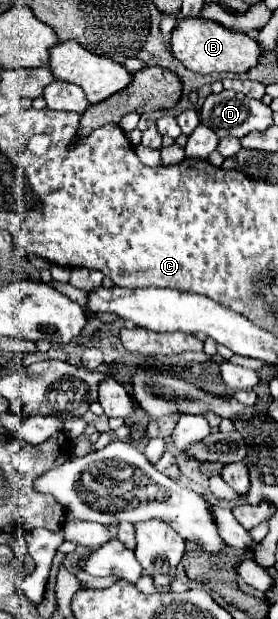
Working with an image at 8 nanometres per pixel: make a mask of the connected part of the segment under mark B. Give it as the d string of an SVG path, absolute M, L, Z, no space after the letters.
M178 18L172 30L170 52L192 72L198 74L216 74L216 72L232 72L244 74L252 66L256 66L260 58L258 42L238 30L224 28L220 22L204 20L204 18Z

